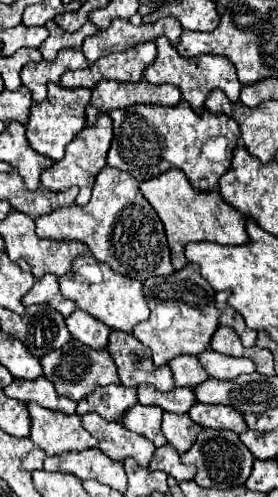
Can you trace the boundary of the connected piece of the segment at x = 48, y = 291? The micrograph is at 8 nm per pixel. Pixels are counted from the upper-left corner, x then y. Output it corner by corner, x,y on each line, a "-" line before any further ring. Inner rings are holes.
46,273
44,277
40,277
34,283
34,287
28,291
28,295
24,295
24,305
28,307
32,303
48,303
64,317
70,317
70,313
76,309
74,301
68,301
62,297
62,293
58,291
58,277
52,273

